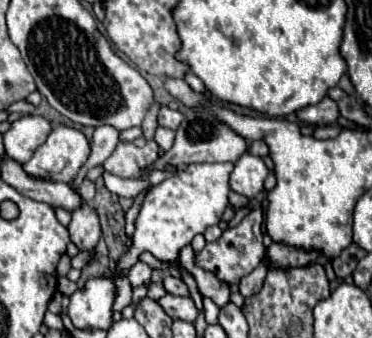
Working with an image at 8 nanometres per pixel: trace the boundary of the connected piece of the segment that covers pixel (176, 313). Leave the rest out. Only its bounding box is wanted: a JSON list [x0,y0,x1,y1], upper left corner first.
[159,295,199,321]

